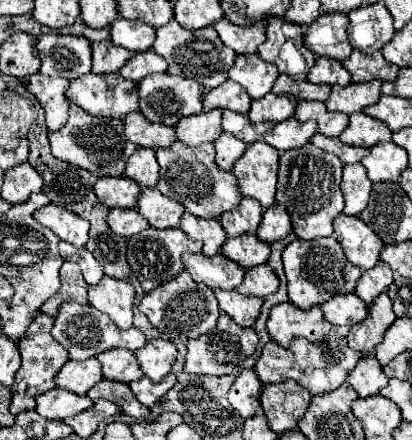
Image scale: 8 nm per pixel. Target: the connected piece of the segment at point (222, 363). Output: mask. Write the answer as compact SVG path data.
M220 313L218 323L212 331L200 335L198 339L188 341L188 355L184 371L190 375L228 375L230 371L236 371L240 363L250 357L256 351L258 335L254 329L244 329L238 323L234 323L226 313Z

